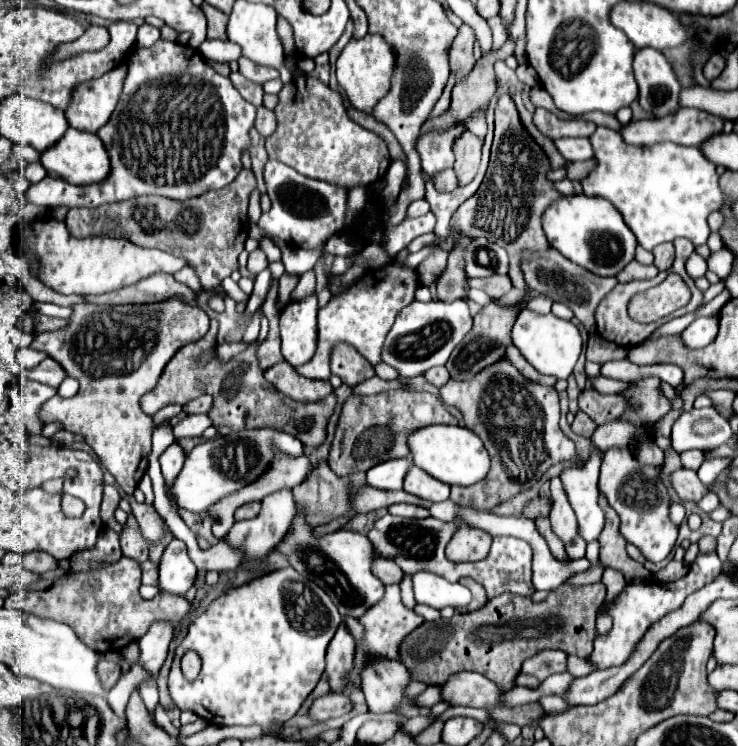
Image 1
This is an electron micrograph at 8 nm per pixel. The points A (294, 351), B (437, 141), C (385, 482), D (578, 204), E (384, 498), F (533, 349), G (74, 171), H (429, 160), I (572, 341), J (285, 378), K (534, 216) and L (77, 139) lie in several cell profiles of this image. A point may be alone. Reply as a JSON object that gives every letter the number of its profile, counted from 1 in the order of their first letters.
{"A":1,"B":2,"C":3,"D":4,"E":5,"F":6,"G":7,"H":2,"I":6,"J":8,"K":9,"L":7}

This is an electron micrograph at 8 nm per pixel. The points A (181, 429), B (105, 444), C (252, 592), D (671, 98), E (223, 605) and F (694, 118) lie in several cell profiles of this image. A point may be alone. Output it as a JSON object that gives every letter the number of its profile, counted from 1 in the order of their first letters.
{"A":1,"B":2,"C":3,"D":4,"E":3,"F":5}

